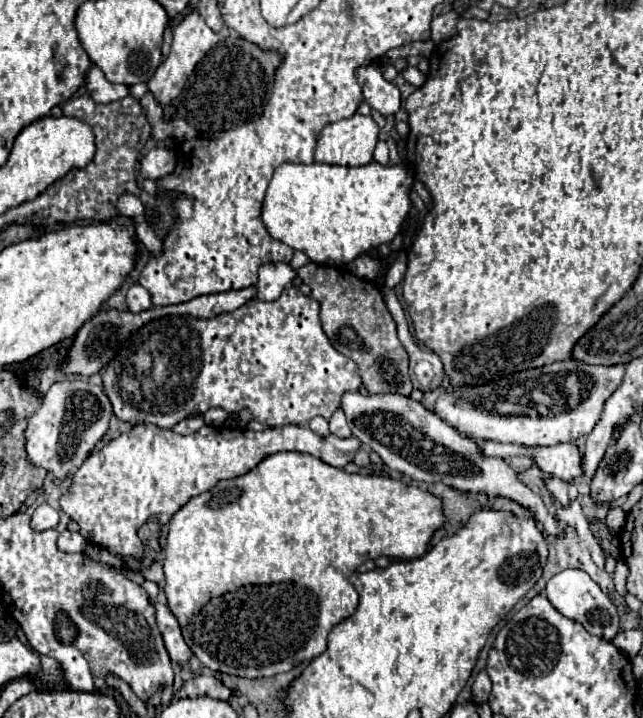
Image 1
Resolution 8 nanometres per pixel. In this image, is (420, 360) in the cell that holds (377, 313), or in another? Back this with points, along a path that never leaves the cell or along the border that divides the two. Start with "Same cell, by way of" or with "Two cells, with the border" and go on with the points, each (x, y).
Two cells, with the border (382, 289), (387, 309), (396, 323), (398, 338), (401, 340), (409, 356), (408, 370), (414, 388)

